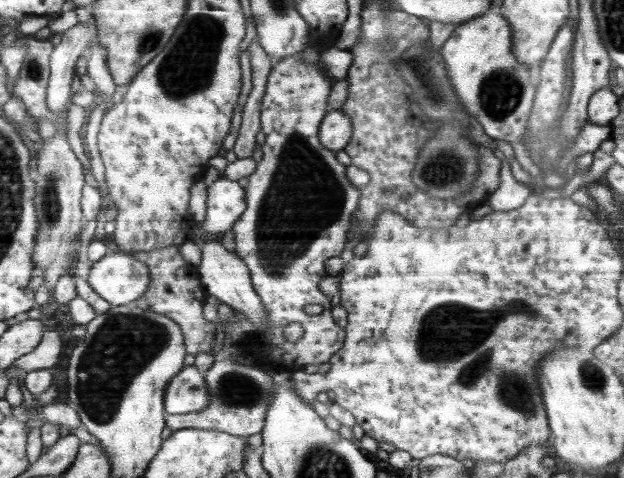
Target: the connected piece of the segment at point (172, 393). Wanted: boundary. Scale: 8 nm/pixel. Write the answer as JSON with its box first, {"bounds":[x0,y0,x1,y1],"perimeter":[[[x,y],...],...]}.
{"bounds":[165,366,210,415],"perimeter":[[[187,366],[174,377],[165,394],[165,413],[180,415],[198,412],[210,402],[204,374],[194,366]]]}

